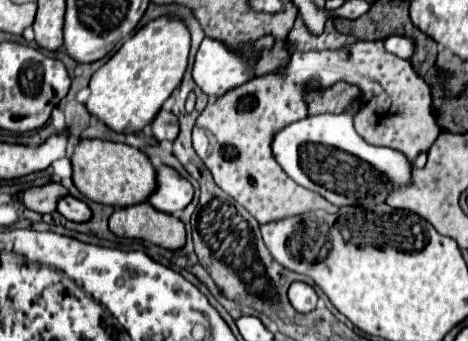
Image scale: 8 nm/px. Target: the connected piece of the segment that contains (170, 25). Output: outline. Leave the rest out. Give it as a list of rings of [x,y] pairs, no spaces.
[[[159,16],[139,28],[123,46],[93,74],[89,82],[91,96],[85,102],[87,110],[105,122],[115,132],[143,130],[161,110],[163,102],[181,84],[187,70],[191,34],[181,18],[169,20]]]

